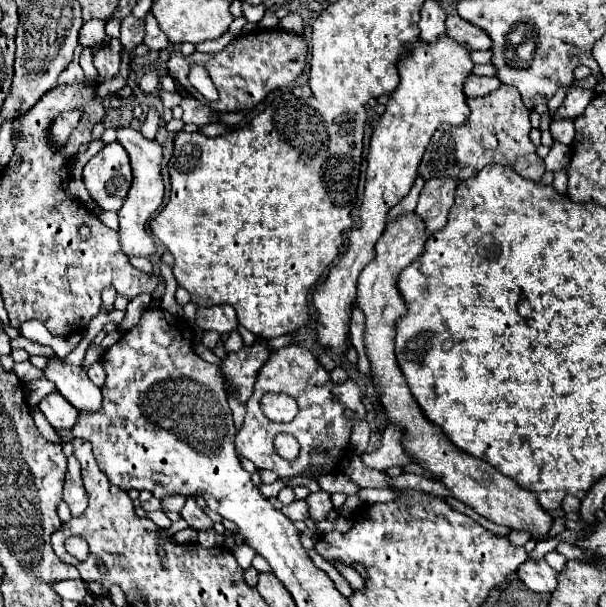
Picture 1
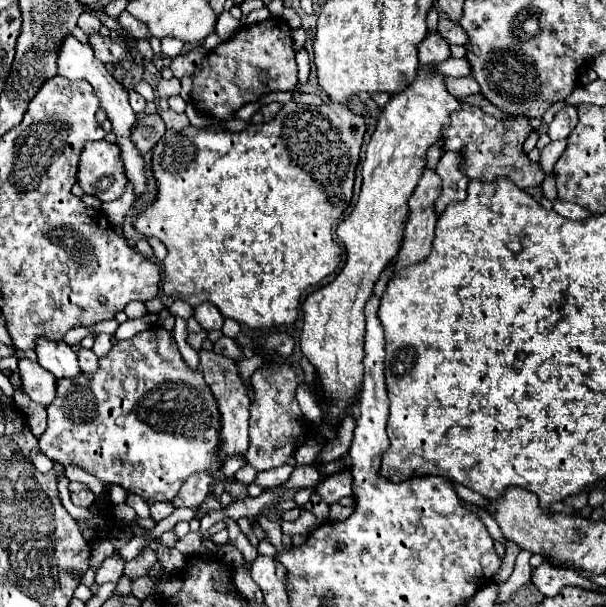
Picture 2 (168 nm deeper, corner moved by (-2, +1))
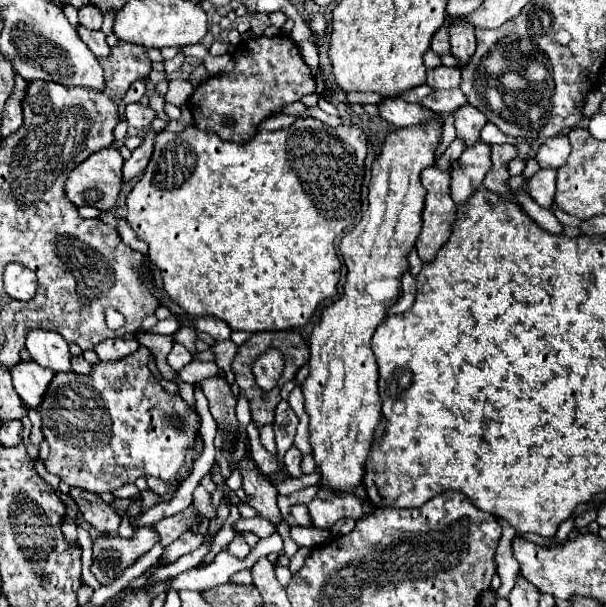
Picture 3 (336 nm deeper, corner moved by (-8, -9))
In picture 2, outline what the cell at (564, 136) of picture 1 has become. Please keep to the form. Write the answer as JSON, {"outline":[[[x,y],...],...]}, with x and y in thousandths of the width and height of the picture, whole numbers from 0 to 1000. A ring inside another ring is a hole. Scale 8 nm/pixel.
{"outline":[[[936,227],[929,231],[916,231],[916,234],[906,234],[896,247],[893,247],[893,277],[906,287],[916,273],[916,267],[922,264],[922,257],[929,254],[929,247],[936,244]]]}

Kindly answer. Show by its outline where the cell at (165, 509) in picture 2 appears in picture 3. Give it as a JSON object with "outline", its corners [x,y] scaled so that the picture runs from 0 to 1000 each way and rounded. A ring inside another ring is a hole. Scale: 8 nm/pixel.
{"outline":[[[252,867],[226,870],[219,886],[200,886],[200,883],[183,883],[183,880],[163,883],[163,886],[153,890],[153,932],[150,932],[150,946],[160,952],[160,959],[167,965],[177,965],[190,952],[196,952],[206,936],[213,936],[236,913],[243,913],[256,896],[259,896],[259,880],[252,880]]]}

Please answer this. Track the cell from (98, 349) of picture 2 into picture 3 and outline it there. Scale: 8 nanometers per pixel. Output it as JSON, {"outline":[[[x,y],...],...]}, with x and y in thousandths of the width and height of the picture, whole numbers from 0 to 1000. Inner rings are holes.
{"outline":[[[186,557],[186,560],[163,563],[157,573],[157,583],[163,586],[163,593],[196,593],[196,590],[206,590],[213,580],[223,580],[226,573],[229,567],[223,560]]]}

